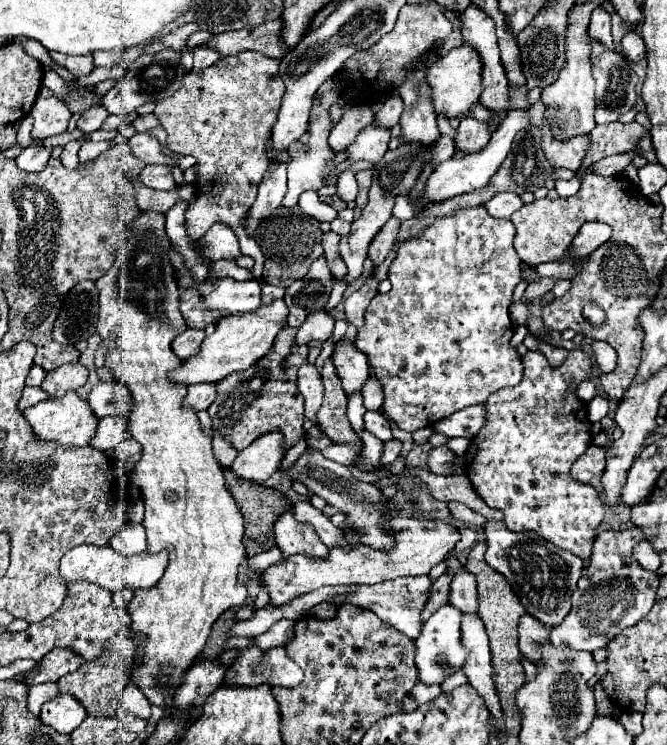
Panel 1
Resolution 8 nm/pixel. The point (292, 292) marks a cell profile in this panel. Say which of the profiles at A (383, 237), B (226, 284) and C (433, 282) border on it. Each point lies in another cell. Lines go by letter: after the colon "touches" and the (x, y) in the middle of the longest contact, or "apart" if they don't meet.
A: apart
B: apart
C: apart

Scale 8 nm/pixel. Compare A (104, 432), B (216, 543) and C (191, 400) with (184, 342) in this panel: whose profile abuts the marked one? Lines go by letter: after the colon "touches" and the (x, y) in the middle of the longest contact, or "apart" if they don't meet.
A: apart
B: touches (173, 340)
C: apart

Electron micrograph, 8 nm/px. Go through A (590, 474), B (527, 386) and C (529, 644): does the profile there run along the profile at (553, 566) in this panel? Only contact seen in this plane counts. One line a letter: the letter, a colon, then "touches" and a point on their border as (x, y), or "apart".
A: apart
B: touches (562, 548)
C: touches (538, 620)

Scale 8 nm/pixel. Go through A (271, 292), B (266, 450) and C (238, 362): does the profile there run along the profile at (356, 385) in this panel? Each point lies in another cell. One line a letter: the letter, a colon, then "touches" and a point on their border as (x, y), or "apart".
A: apart
B: apart
C: apart

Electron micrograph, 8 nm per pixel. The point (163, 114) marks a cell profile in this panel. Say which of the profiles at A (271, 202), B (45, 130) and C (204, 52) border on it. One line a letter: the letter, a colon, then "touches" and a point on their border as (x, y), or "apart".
A: touches (258, 187)
B: apart
C: touches (207, 67)

